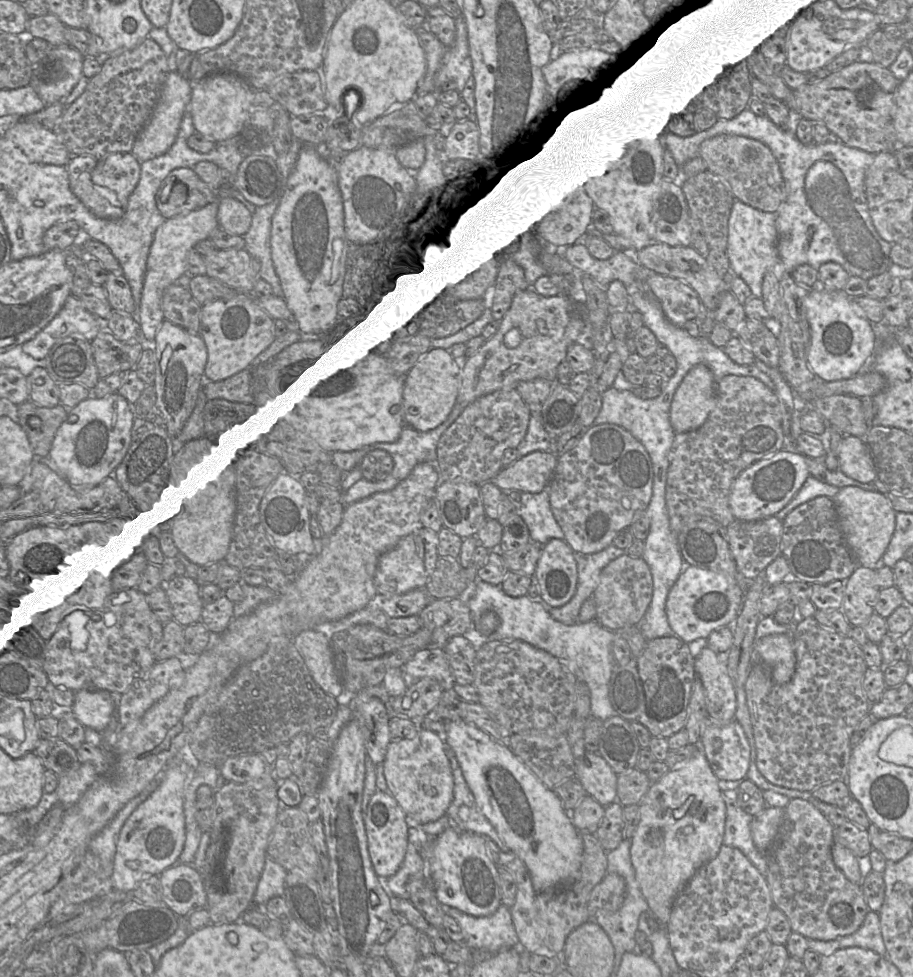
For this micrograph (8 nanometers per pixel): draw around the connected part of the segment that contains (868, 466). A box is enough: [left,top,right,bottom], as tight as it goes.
[837,435,876,483]

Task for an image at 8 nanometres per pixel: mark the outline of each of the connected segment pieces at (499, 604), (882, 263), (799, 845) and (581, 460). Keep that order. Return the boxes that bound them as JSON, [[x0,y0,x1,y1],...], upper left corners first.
[[467,580,622,721],[664,107,892,281],[766,798,869,941],[547,423,653,554]]

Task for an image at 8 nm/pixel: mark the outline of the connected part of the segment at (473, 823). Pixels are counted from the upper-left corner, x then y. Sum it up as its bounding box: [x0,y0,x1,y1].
[444,742,512,853]

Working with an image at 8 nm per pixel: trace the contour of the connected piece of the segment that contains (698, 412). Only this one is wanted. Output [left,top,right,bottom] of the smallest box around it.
[670,364,716,433]

